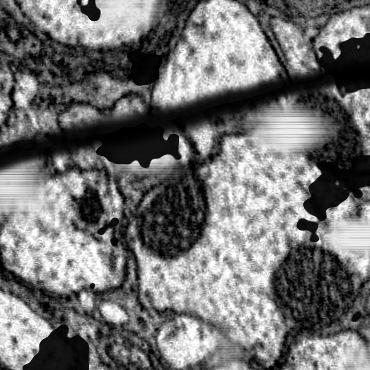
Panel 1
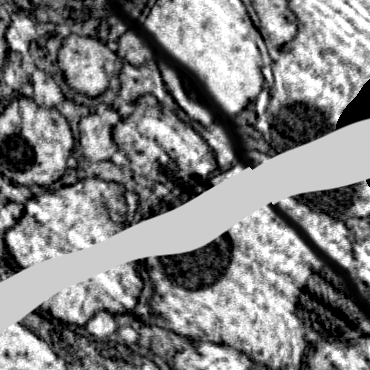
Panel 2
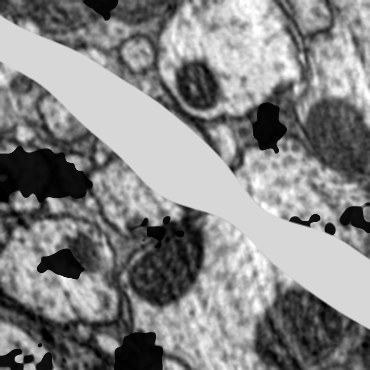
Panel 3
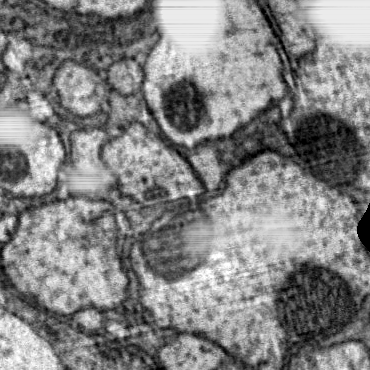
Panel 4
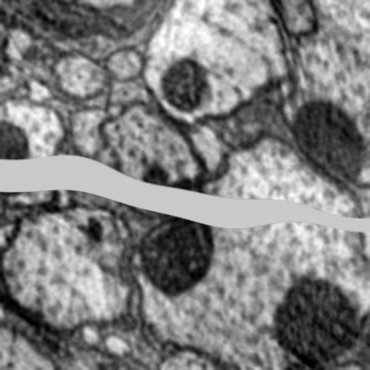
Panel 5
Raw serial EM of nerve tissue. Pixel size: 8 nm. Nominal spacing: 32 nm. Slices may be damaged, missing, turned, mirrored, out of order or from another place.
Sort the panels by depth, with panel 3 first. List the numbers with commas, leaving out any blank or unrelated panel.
3, 1, 5, 4, 2

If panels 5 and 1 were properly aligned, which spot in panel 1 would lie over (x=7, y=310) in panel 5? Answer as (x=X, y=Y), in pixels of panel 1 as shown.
(x=3, y=276)

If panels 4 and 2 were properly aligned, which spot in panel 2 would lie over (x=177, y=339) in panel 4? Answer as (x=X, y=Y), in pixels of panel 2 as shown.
(x=198, y=348)

